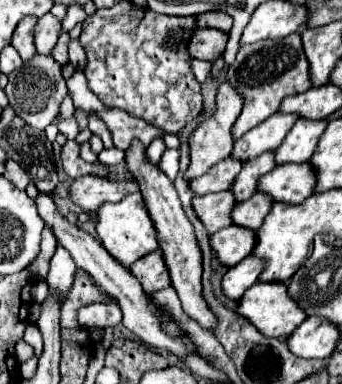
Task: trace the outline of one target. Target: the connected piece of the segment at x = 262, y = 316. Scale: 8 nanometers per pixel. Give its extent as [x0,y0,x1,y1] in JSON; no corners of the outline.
[235,283,307,339]

